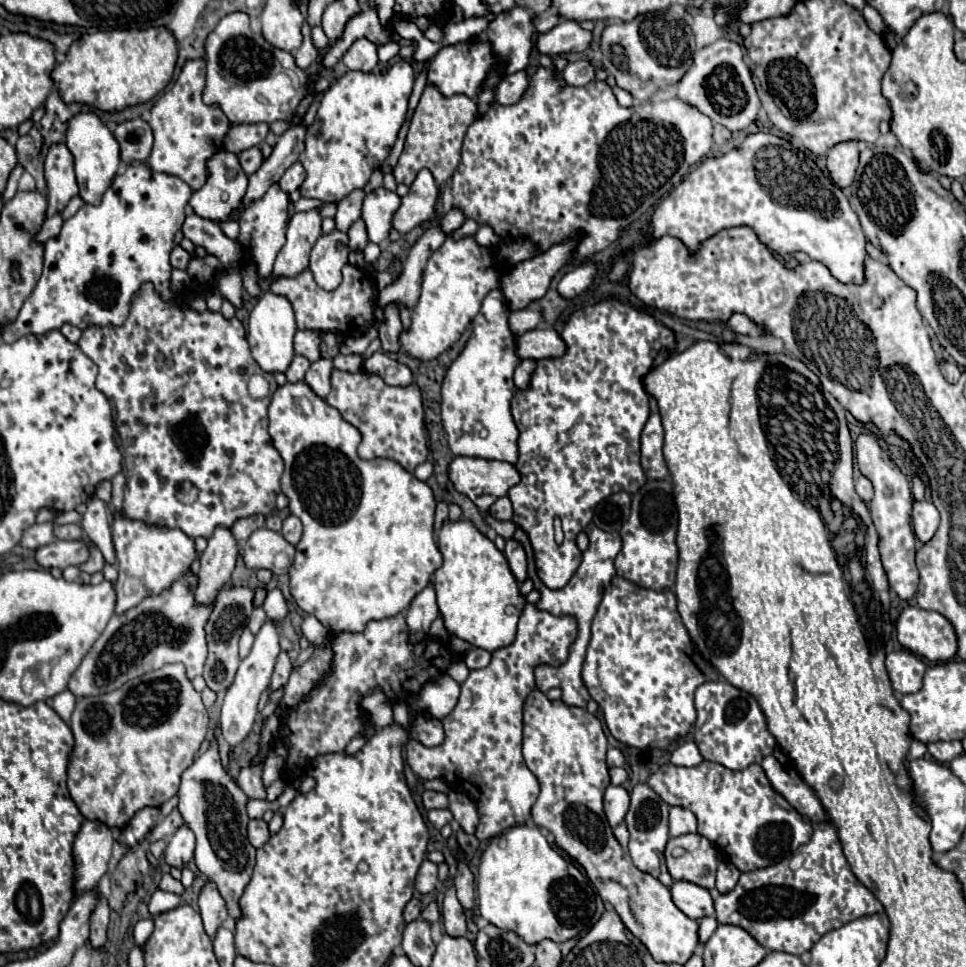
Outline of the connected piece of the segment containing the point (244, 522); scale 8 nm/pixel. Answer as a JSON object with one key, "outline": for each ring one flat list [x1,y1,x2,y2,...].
{"outline":[[252,516,252,518,242,518,240,522,236,522,236,524,230,528,230,532,232,532,232,536,236,538,238,544,244,544,244,542,248,540,248,536,250,536,254,530,258,530,260,526,264,526,264,516]]}

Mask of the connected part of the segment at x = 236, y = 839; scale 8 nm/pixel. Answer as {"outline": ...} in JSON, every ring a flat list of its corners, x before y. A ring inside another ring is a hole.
{"outline":[[216,736,210,740,208,750,200,754,194,760,194,764,182,774,178,798,180,798,178,808,184,816,184,822,196,834,194,862,206,878,212,878,212,882,220,886,220,894,228,898,230,916,236,920,240,918,240,908,236,906,236,900,240,898,244,886,248,884,248,878,252,876,252,868,256,864,256,848,246,838,248,796,236,786,234,778,230,778,222,768]]}

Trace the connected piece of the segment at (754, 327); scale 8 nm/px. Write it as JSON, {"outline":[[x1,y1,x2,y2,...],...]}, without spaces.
{"outline":[[738,312,732,314,732,316,724,322,724,326,728,326,732,332,738,332,738,334,744,334,744,336,766,336,764,326,752,322,748,316,738,314]]}

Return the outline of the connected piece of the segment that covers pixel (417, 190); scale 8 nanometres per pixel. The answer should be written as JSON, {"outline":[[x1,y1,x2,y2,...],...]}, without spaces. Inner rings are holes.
{"outline":[[420,170,418,176,416,176,416,180,414,180,414,184,410,186,408,196,402,198,402,204,400,204,398,212,394,214,394,228,396,228,400,234,406,234,406,232,410,232,412,228,416,228,416,226,432,220,432,218,436,216,436,210,434,210,436,202,438,202,438,184,434,182,430,170]]}

